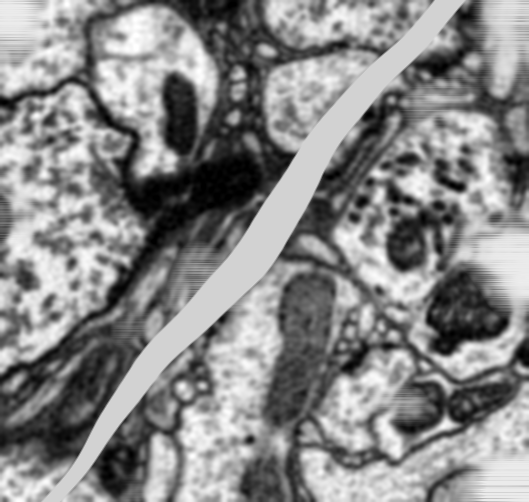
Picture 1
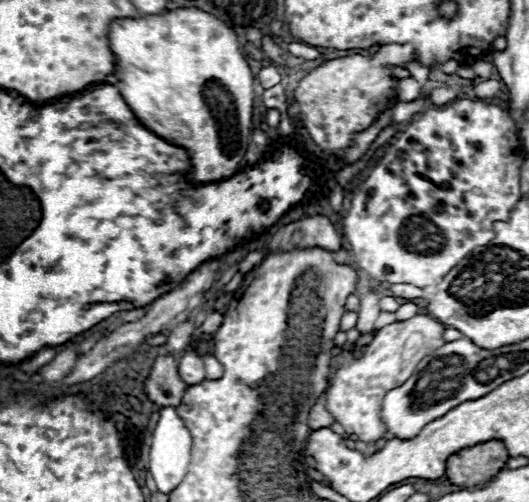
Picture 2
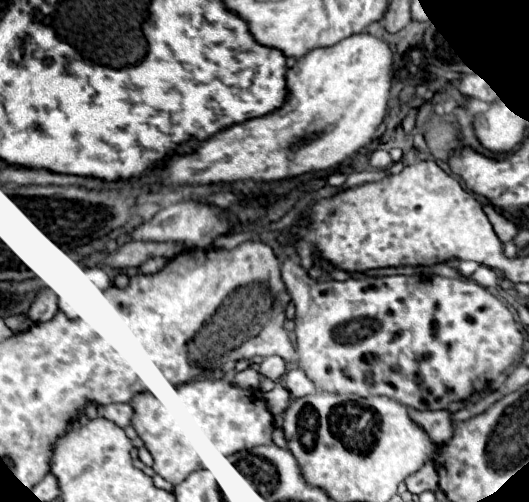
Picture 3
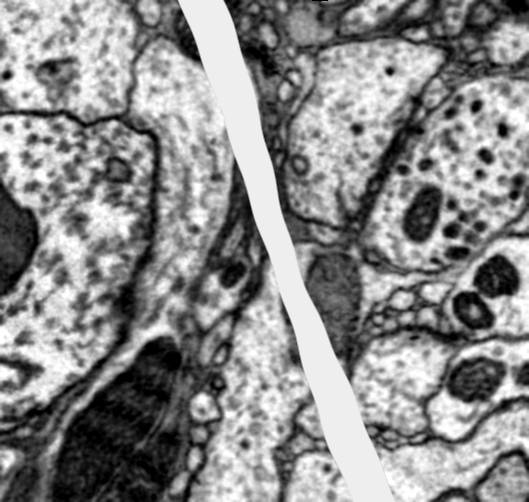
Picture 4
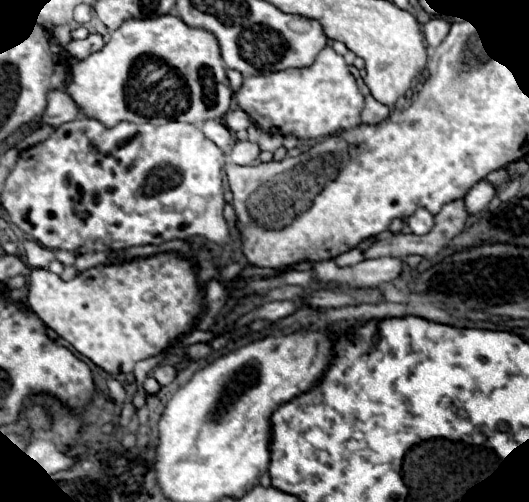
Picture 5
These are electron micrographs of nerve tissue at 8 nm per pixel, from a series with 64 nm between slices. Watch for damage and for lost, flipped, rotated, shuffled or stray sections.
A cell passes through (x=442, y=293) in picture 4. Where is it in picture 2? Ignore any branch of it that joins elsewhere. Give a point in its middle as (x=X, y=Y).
(x=401, y=291)

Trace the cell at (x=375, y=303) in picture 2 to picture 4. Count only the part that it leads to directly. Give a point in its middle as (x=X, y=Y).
(x=403, y=300)

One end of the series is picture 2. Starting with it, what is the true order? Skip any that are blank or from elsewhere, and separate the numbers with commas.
2, 1, 5, 3, 4

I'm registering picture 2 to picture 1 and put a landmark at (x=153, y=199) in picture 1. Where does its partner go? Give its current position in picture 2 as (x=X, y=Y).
(x=207, y=208)

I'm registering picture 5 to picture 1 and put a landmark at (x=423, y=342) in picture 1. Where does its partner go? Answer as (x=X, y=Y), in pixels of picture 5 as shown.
(x=216, y=93)

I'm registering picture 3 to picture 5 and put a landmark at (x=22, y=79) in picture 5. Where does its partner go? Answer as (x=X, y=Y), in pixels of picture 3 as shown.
(x=478, y=460)

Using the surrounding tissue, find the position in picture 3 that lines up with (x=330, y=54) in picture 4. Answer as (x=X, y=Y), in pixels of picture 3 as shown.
(x=436, y=172)

